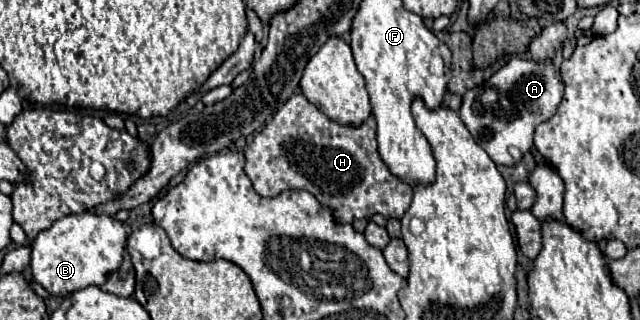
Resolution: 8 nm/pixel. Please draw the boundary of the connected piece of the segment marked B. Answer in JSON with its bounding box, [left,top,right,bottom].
[32,211,126,295]

